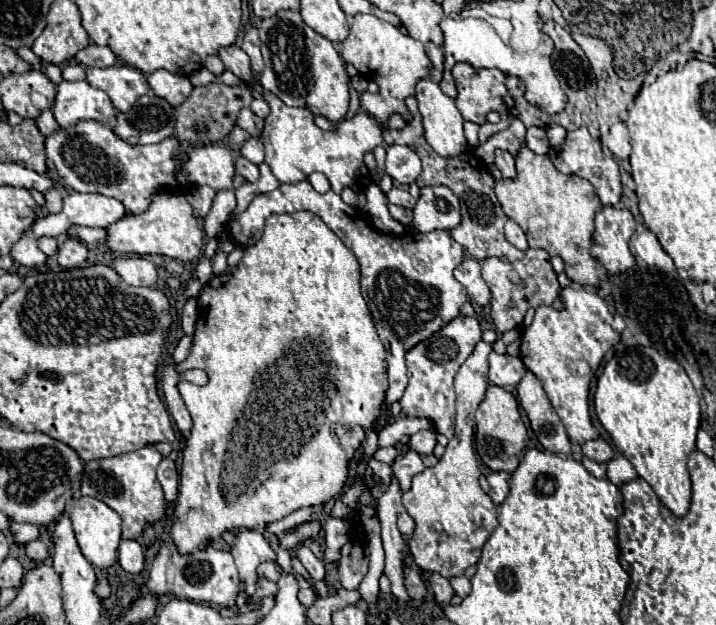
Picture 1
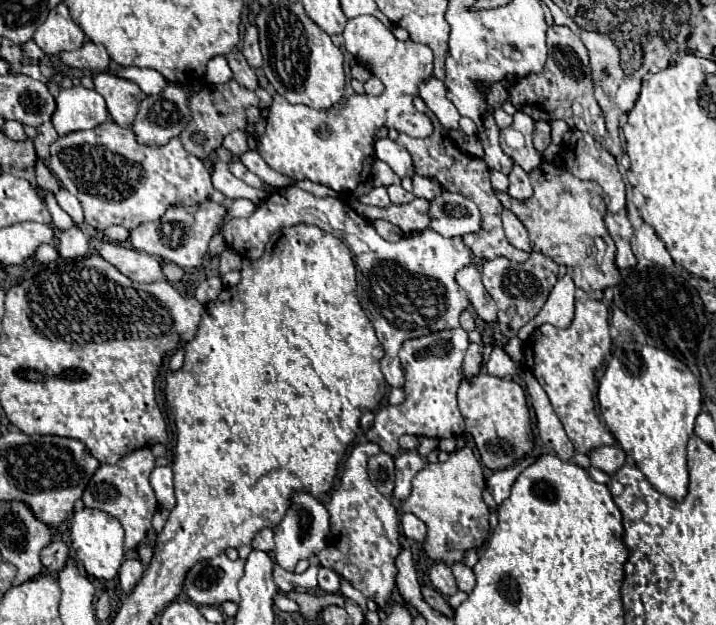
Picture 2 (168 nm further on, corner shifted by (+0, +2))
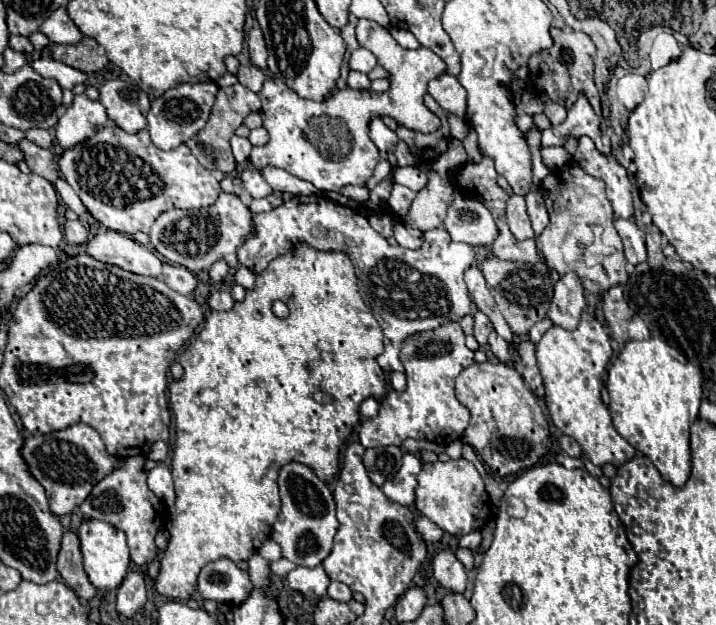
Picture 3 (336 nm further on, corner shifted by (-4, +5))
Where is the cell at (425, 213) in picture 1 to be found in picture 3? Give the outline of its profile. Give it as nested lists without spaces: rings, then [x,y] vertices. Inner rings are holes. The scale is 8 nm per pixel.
[[[456,195],[448,207],[444,227],[454,241],[476,245],[492,245],[498,237],[498,227],[492,213],[478,199]]]

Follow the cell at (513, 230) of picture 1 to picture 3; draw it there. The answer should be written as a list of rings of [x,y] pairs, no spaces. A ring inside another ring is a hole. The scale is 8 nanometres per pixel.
[[[512,195],[506,207],[506,215],[508,215],[508,225],[510,231],[514,233],[516,239],[530,239],[534,237],[528,213],[526,213],[526,201],[520,195]]]

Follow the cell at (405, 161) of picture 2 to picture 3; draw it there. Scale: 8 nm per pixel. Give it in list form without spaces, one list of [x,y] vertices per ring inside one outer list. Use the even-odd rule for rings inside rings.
[[[374,117],[374,119],[370,121],[370,139],[374,141],[374,145],[376,145],[382,153],[394,151],[394,149],[396,149],[396,143],[398,143],[398,135],[396,135],[392,129],[388,129],[388,127],[382,123],[380,117]]]

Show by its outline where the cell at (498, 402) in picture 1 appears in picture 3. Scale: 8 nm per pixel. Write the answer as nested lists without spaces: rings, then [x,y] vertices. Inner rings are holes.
[[[472,363],[456,379],[456,395],[470,413],[470,425],[462,433],[462,443],[474,447],[480,459],[494,475],[506,477],[534,467],[552,447],[550,425],[538,405],[536,395],[528,389],[522,375],[506,363]]]

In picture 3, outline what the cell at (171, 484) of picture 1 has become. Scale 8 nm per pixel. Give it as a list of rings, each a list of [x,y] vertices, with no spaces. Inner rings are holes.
[[[156,465],[148,473],[148,487],[150,491],[162,499],[166,505],[174,503],[174,485],[172,485],[172,473],[166,465]]]

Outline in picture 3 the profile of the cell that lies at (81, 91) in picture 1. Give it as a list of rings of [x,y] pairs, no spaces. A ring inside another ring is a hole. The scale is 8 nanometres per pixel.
[[[76,95],[74,103],[64,111],[56,123],[56,139],[60,147],[72,149],[74,145],[90,139],[108,123],[106,109],[100,101],[90,101],[86,95]]]

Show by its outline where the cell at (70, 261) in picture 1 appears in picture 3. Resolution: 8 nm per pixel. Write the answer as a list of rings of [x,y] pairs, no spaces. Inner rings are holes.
[[[66,221],[64,223],[64,237],[70,245],[84,245],[88,231],[84,229],[84,225],[80,221]]]

